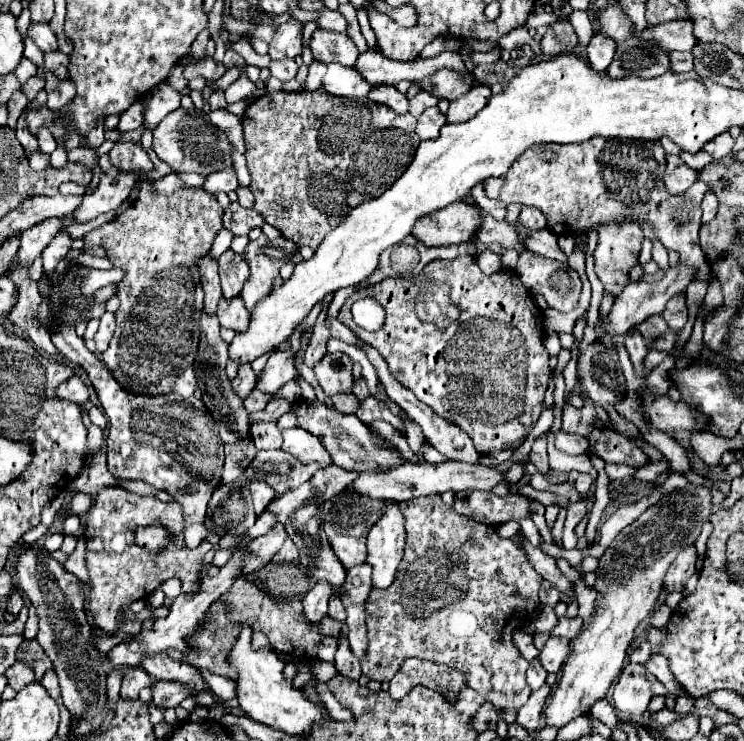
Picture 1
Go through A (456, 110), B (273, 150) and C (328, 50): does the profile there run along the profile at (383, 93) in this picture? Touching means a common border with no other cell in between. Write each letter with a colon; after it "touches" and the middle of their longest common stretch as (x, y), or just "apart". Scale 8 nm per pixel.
A: apart
B: touches (386, 106)
C: apart

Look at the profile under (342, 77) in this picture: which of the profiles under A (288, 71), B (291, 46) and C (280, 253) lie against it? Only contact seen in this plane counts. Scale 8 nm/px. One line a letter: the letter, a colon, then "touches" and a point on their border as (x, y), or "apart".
A: apart
B: apart
C: apart

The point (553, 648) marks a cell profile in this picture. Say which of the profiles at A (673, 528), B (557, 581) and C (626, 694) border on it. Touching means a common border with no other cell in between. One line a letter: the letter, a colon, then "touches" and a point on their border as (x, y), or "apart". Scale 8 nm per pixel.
A: touches (567, 657)
B: apart
C: apart

